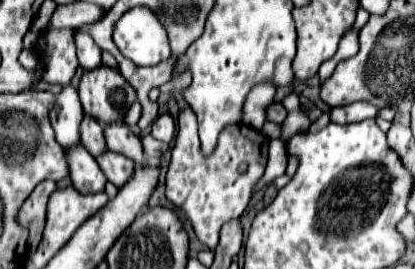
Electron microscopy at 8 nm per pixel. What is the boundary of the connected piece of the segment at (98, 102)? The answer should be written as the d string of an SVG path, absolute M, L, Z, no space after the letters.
M104 64L96 70L84 70L78 92L84 112L94 116L102 126L122 122L124 112L136 100L136 92L122 74Z

